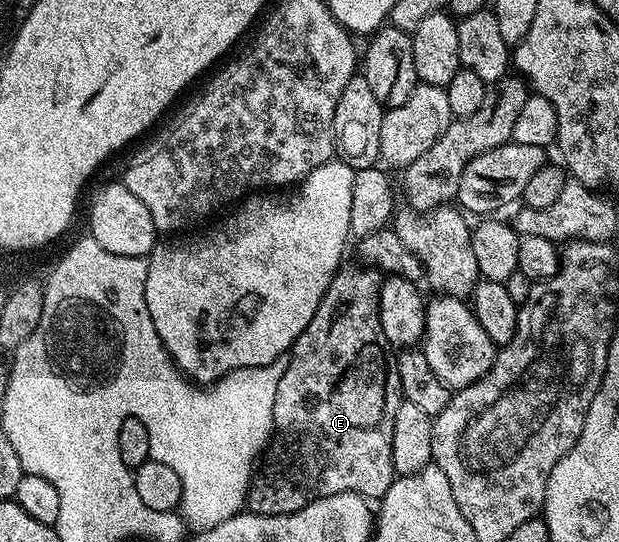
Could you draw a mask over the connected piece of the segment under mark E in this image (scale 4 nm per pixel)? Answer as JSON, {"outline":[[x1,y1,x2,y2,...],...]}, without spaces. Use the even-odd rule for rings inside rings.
{"outline":[[341,265,330,280,318,312,314,312,287,355,286,372,280,374,278,396,274,396,274,433,248,484,246,506,253,514,293,514,322,496,338,492,354,492,369,500,379,500,398,477,392,445,394,416,398,416,402,391,397,355,382,332,378,312,382,274,375,266,348,265]]}

